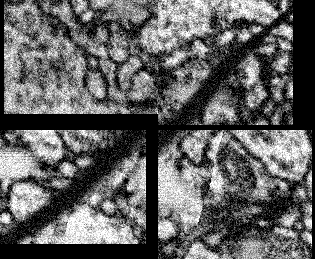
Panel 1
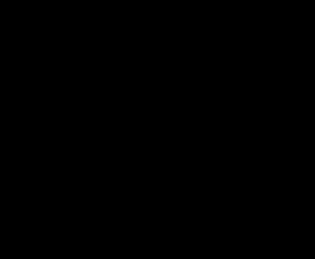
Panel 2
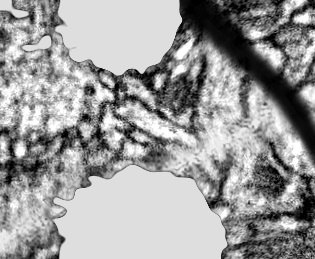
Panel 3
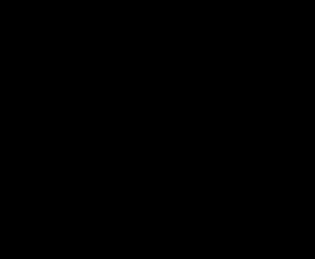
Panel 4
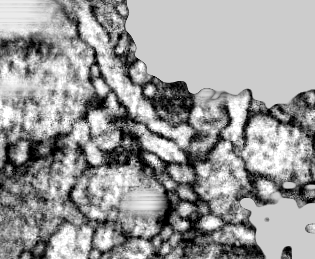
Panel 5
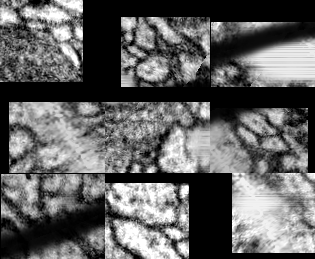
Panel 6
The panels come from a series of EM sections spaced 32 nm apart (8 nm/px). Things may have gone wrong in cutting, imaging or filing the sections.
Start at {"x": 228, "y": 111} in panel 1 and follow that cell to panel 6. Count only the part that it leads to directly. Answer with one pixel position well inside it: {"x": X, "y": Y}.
{"x": 19, "y": 142}

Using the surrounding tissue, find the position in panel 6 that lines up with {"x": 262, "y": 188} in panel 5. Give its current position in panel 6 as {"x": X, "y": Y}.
{"x": 129, "y": 234}

